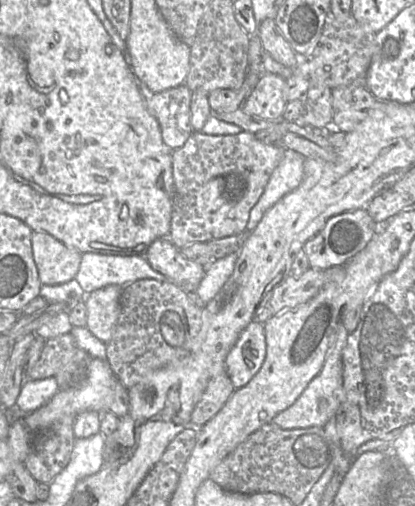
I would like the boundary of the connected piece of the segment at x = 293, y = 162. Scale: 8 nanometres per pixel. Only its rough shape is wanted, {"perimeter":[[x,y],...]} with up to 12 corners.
{"perimeter":[[284,150],[250,210],[247,233],[267,210],[300,185],[304,156]]}

